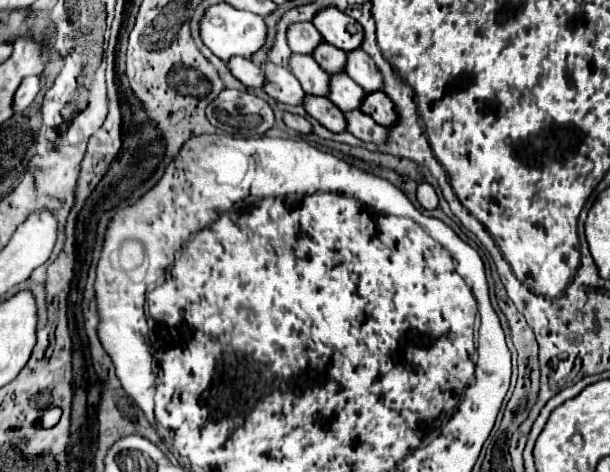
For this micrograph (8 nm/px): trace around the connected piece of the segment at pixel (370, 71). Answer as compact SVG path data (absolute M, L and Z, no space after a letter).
M361 48L349 50L347 52L347 62L345 62L345 72L349 72L349 76L363 86L365 92L371 90L381 90L383 88L383 80L377 72L375 62L369 58L369 54Z

